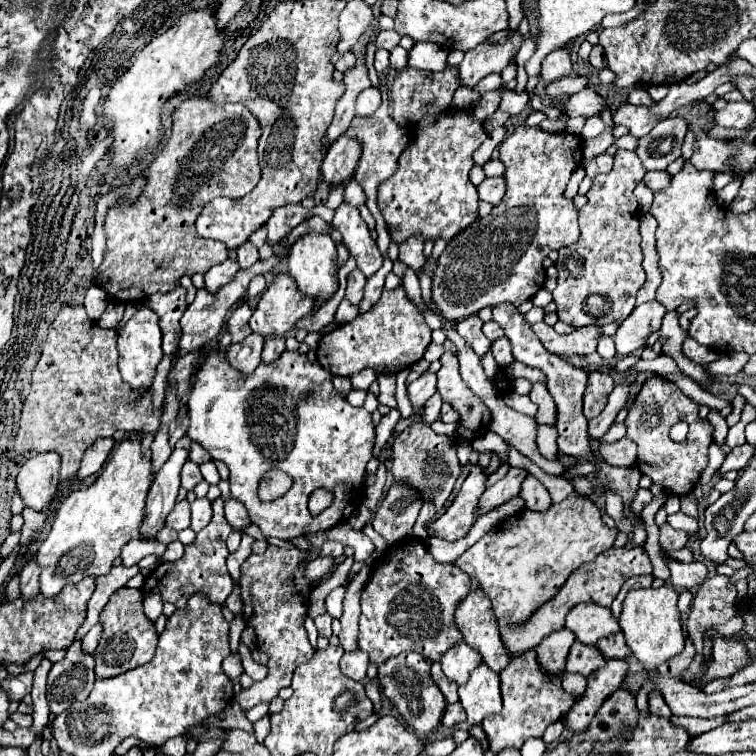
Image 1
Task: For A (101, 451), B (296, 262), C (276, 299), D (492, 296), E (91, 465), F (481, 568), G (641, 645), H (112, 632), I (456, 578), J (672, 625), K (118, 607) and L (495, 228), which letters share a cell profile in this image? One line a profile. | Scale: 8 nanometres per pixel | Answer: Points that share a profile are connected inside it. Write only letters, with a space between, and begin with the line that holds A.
A E
B
C
D L
F
G J
H K
I

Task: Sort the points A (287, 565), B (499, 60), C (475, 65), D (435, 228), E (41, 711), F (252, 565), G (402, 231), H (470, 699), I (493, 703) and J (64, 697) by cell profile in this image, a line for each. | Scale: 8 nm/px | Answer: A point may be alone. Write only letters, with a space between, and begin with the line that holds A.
A F
B C
D G
E
H I
J

